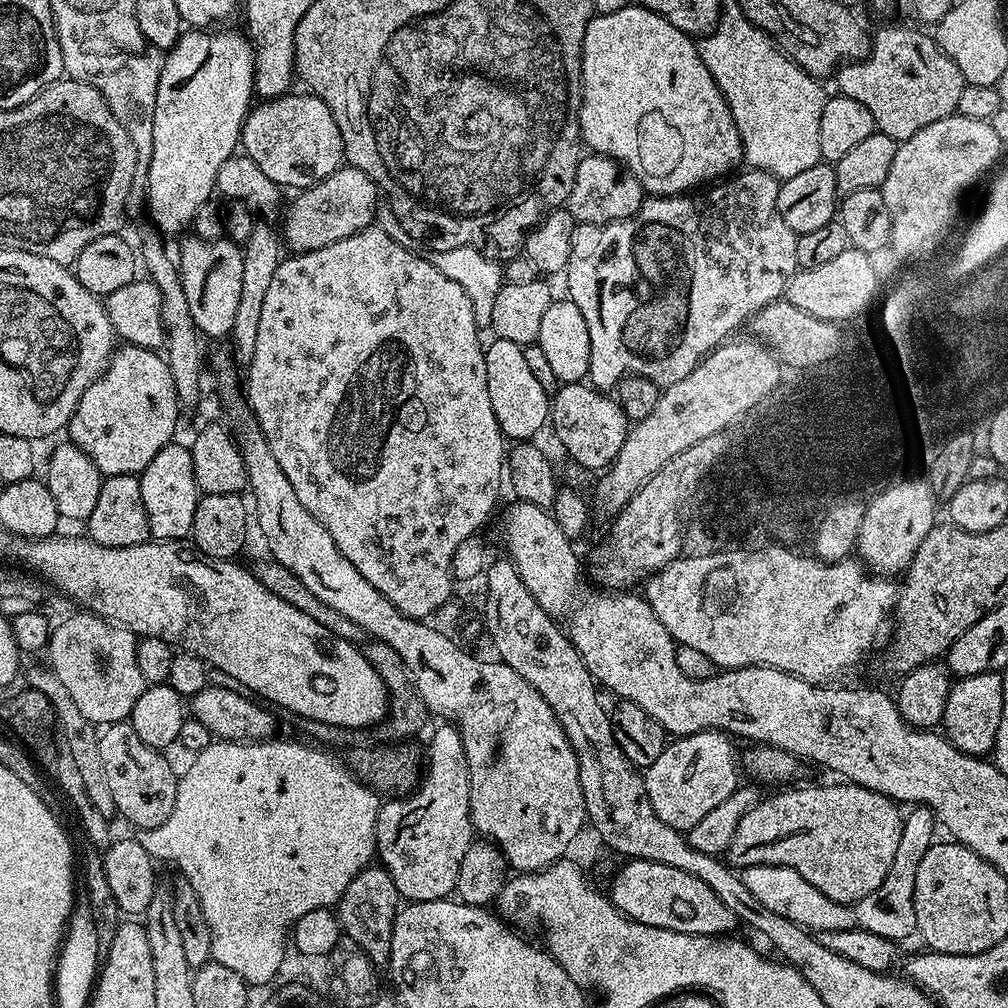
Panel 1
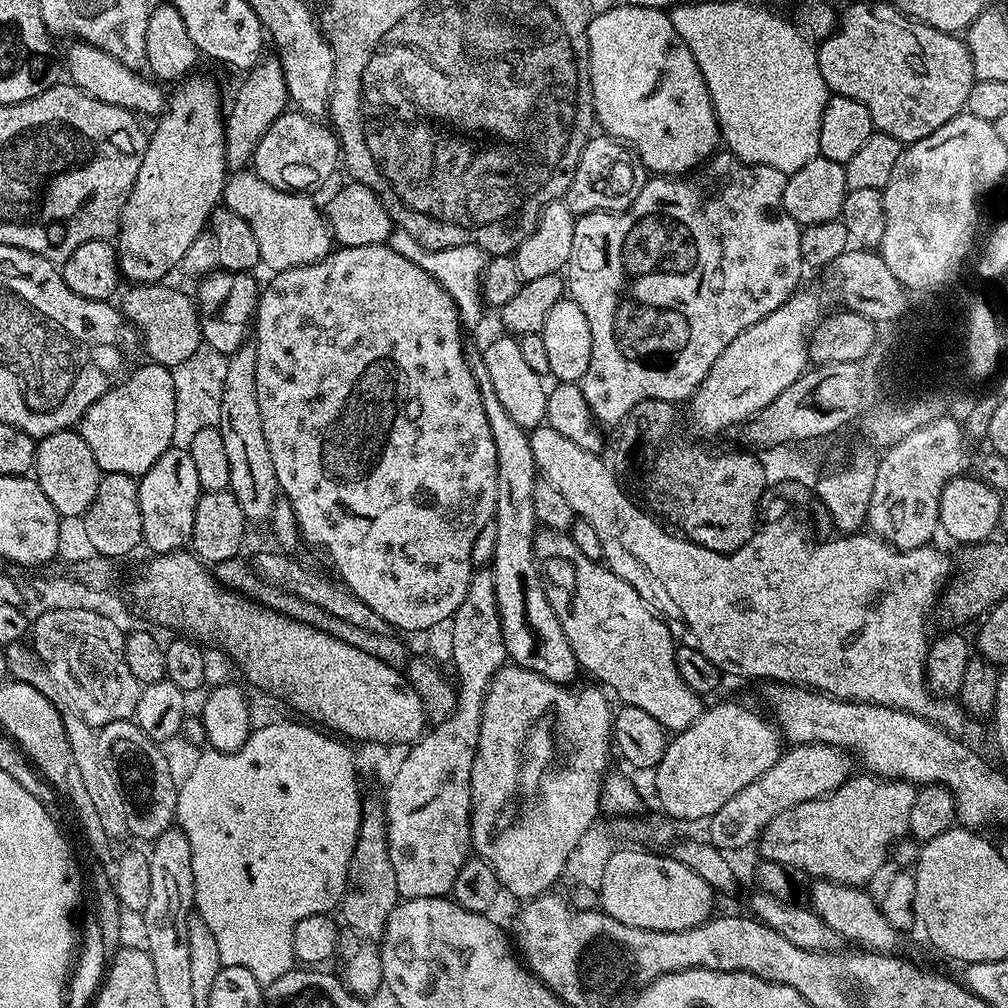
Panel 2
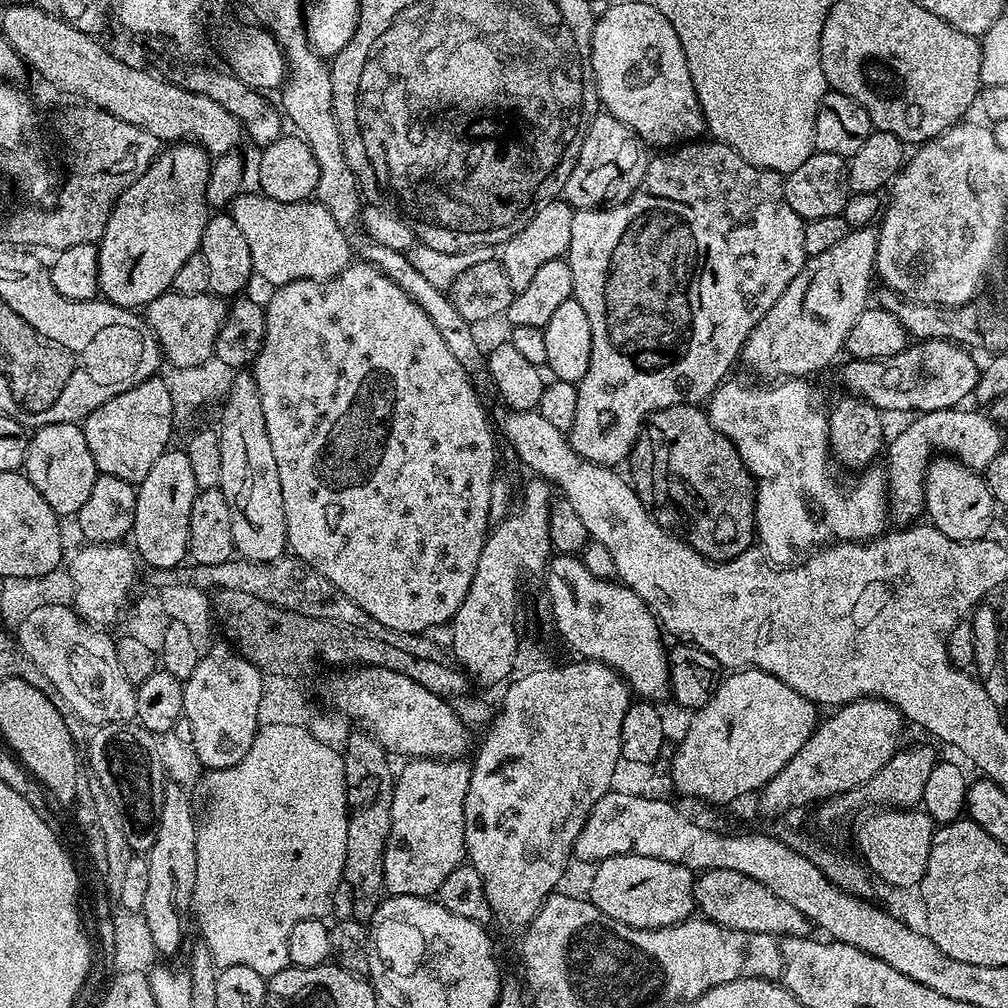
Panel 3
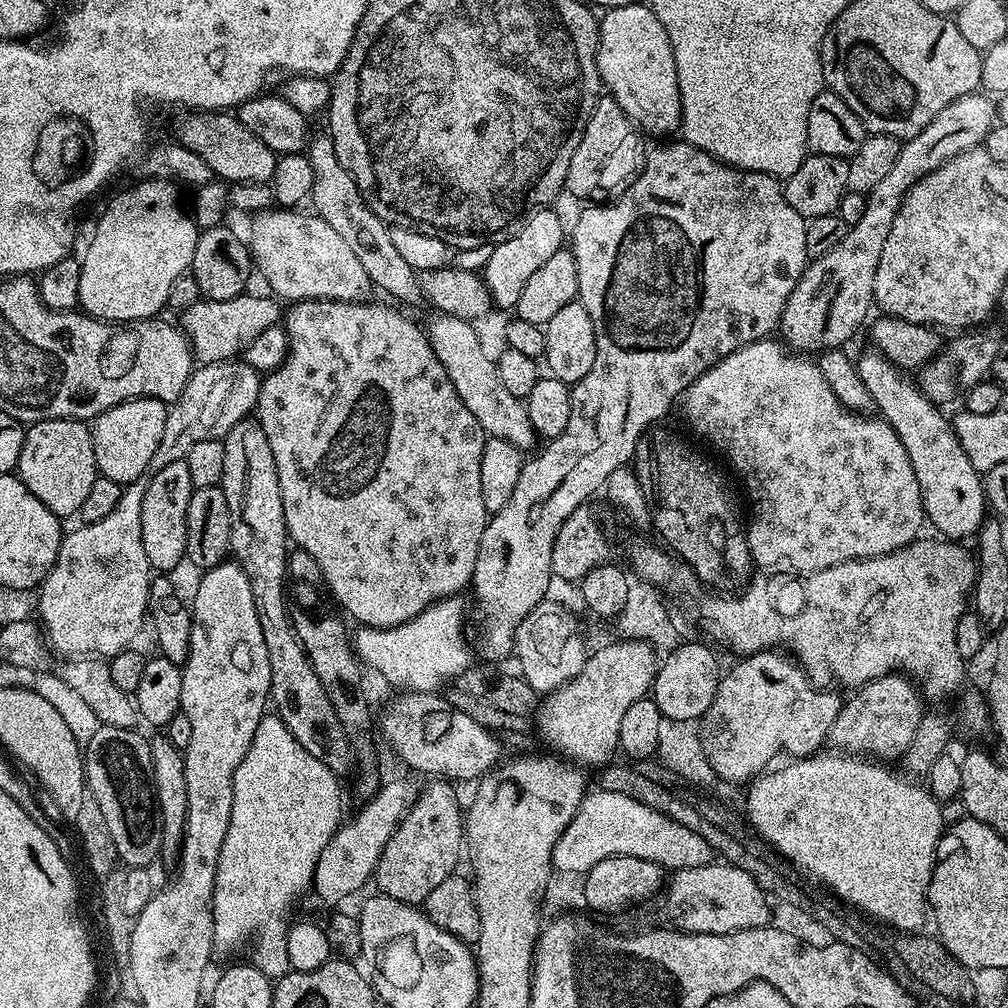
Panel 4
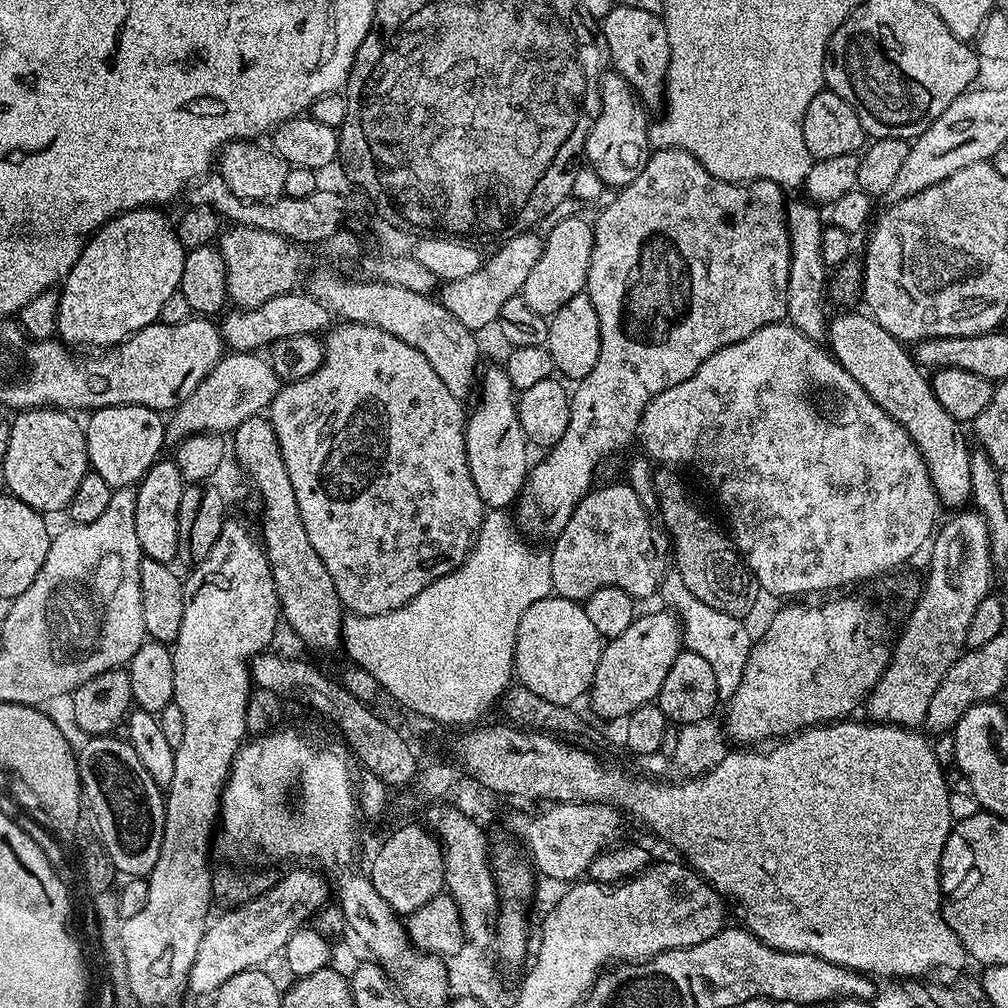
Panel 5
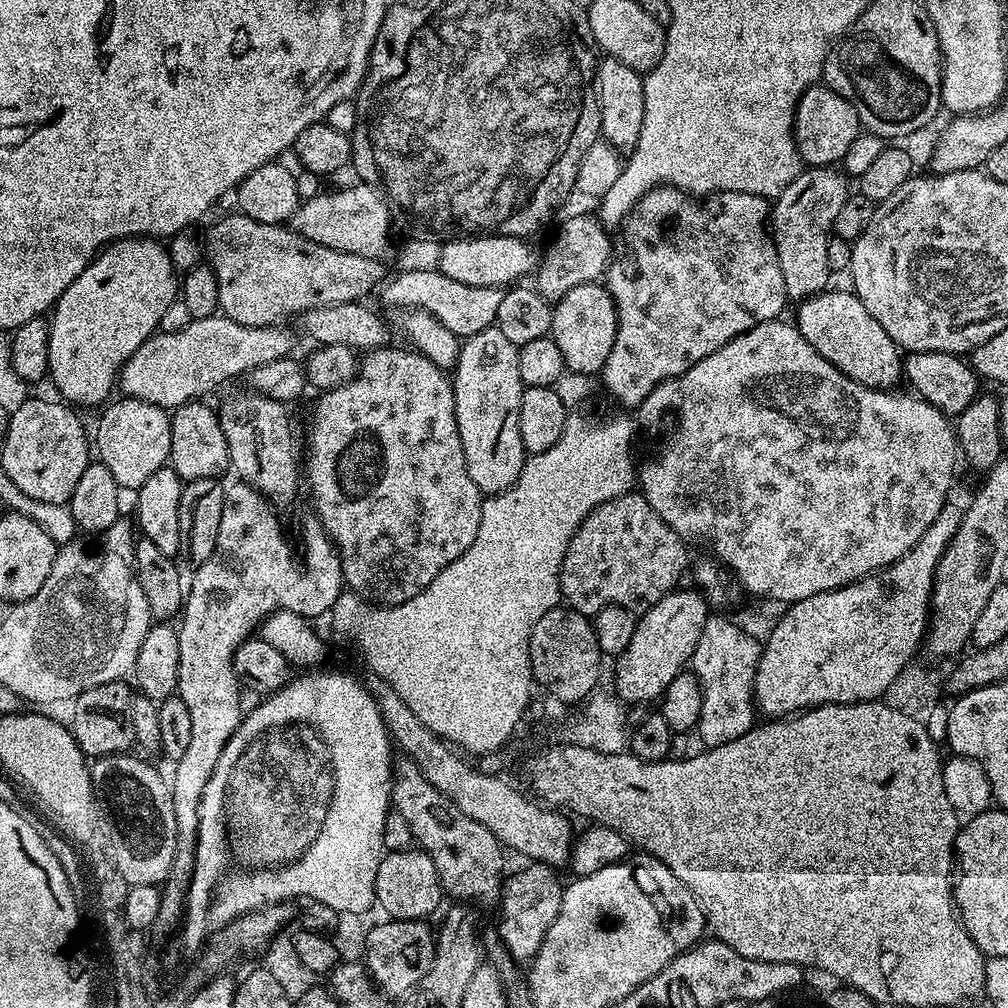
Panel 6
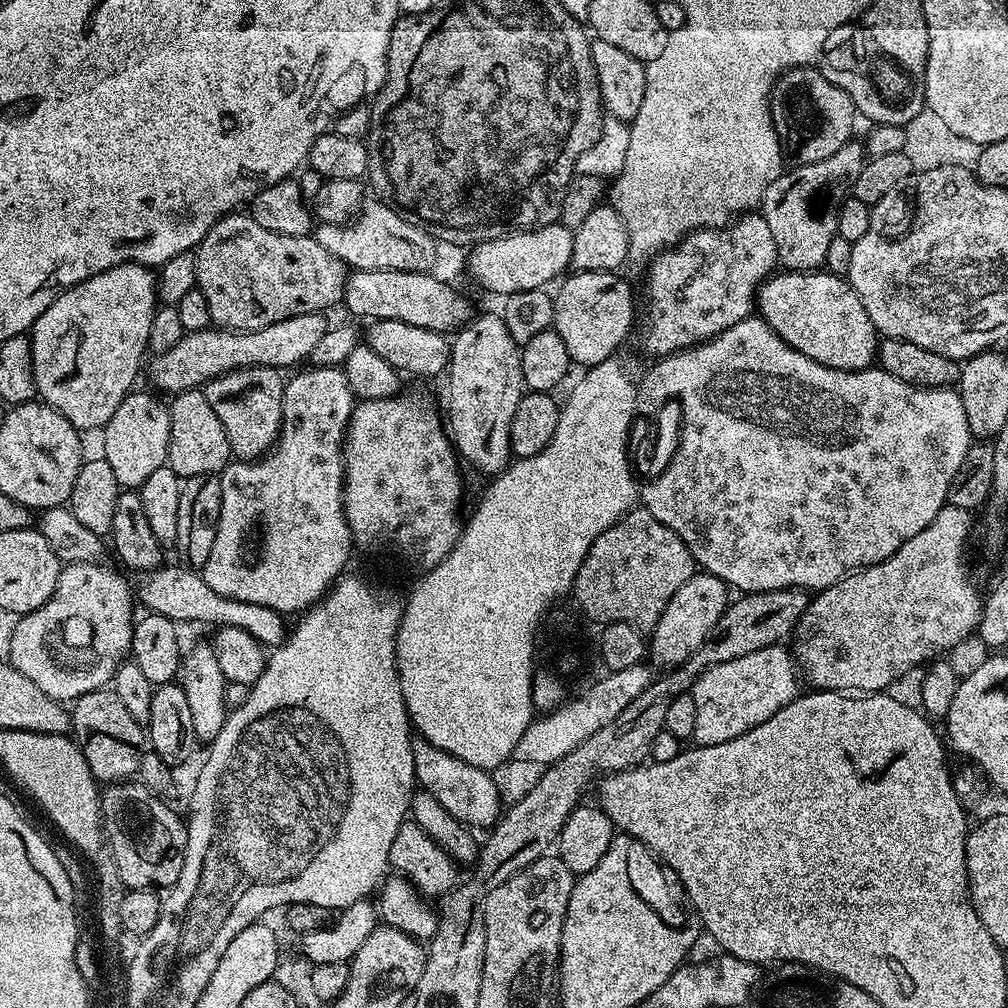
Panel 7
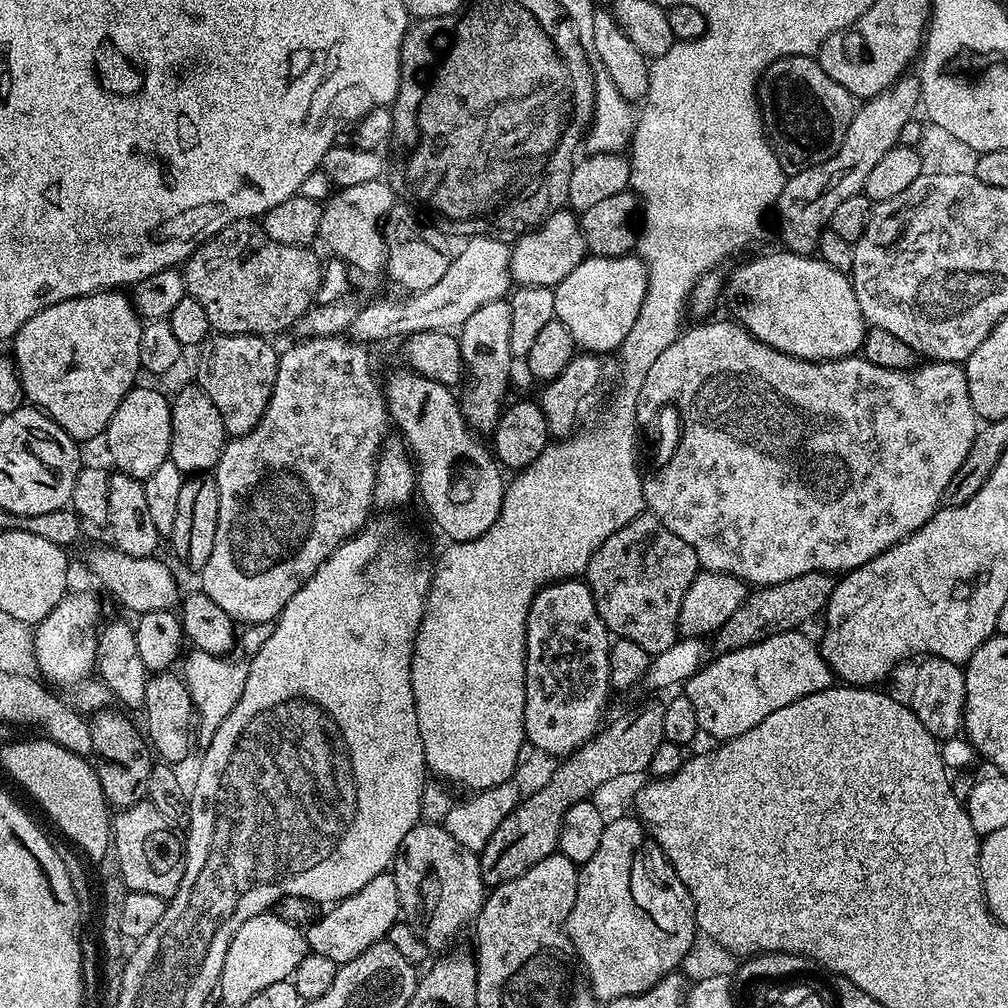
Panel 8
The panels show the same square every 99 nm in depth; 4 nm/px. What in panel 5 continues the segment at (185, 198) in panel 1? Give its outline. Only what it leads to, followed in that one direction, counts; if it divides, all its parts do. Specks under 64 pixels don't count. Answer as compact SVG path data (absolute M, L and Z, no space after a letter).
M156 206L135 208L106 221L88 237L78 262L74 262L62 281L56 332L63 343L69 346L93 344L93 349L103 350L159 321L163 304L179 289L186 255L173 221L171 224L160 212L163 211Z

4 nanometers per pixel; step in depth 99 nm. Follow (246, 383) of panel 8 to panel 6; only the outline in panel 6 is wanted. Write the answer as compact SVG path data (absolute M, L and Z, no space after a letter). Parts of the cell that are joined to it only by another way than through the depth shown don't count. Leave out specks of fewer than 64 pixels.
M251 390L232 392L218 404L222 434L226 434L228 443L231 471L236 471L243 483L249 484L277 509L294 503L296 491L302 488L302 472L296 469L296 440L292 437L292 420L284 408L287 408L285 401Z

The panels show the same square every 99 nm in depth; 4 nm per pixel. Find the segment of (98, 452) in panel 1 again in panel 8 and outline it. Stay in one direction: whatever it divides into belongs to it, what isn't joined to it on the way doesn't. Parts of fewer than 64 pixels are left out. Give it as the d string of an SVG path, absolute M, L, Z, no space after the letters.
M133 386L126 398L118 402L118 410L114 410L114 418L110 418L108 423L106 441L115 467L135 480L144 481L158 470L158 466L162 466L162 462L169 460L172 405L169 397L164 397L158 389L140 387Z

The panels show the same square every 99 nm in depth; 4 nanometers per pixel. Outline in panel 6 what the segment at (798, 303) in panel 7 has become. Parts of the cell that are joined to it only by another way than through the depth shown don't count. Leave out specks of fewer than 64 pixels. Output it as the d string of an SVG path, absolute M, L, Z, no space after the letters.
M825 290L817 296L809 296L808 299L799 301L794 317L796 329L842 374L846 374L854 382L858 382L867 388L879 388L892 390L896 383L902 380L902 352L896 343L878 326L874 314L862 306L862 302L856 297L855 292L832 292Z

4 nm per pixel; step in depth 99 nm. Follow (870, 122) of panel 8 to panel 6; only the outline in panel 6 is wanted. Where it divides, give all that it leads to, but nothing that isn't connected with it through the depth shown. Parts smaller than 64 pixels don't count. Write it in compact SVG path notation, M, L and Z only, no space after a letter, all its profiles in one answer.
M808 166L775 197L770 208L770 231L776 244L778 262L782 266L782 282L786 282L789 301L806 300L829 287L826 246L834 235L834 218L842 202L846 202L850 195L848 183L849 177L839 167Z

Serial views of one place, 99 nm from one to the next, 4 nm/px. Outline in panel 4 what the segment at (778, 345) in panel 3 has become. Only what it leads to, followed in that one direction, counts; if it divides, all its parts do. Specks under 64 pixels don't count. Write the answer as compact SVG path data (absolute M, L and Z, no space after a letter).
M984 94L958 98L953 104L946 106L946 110L942 110L942 114L938 114L938 118L934 118L934 122L930 122L930 126L926 126L926 130L914 134L909 140L901 143L898 158L894 158L894 166L890 166L886 178L882 178L882 182L878 182L878 186L874 186L866 193L868 201L866 214L862 214L862 218L857 224L849 227L846 238L842 238L842 242L838 242L838 246L834 246L834 250L830 250L830 254L822 254L817 260L811 261L805 268L800 281L794 286L794 290L782 310L782 318L778 325L779 339L787 347L801 354L820 354L825 350L839 349L859 330L860 323L864 319L866 319L865 321L869 319L868 311L873 311L874 308L874 274L878 274L878 258L882 258L882 246L886 246L886 237L890 234L890 226L894 226L894 218L902 206L904 195L919 180L926 178L926 174L930 174L941 168L946 162L950 162L950 158L983 145L984 139L993 128L994 121L998 116L997 105L993 101L991 104L987 99L991 100Z

